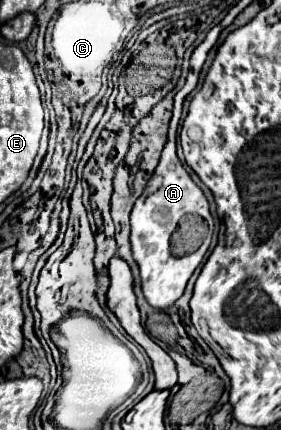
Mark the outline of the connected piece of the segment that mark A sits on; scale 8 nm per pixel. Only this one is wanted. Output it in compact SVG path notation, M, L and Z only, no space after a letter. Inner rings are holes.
M215 25L207 33L207 37L203 39L203 43L197 47L197 51L191 53L191 71L187 75L185 85L175 95L173 119L169 123L167 145L163 149L161 161L159 161L157 169L153 171L153 175L151 175L147 187L145 187L145 193L135 201L135 207L131 211L131 249L133 249L133 259L137 261L137 265L141 269L143 295L149 301L149 305L153 305L155 309L167 309L167 307L171 307L183 295L191 273L201 263L203 255L207 253L207 251L203 251L203 253L197 251L199 249L199 243L205 241L207 235L213 235L209 203L207 203L203 191L195 185L195 181L191 179L191 175L187 173L187 169L177 159L177 153L175 153L175 135L177 135L177 123L179 123L179 117L181 117L183 101L196 88L201 67L203 67L203 63L207 59L207 53L217 43L220 33L223 30L221 25ZM191 247L195 251L191 251ZM185 249L191 251L191 253L185 255Z

